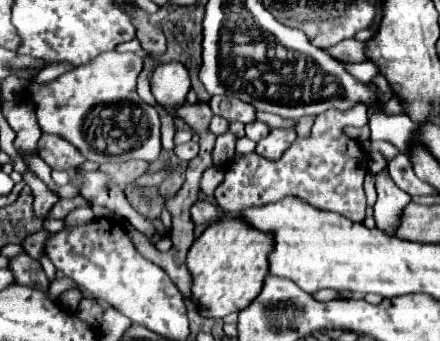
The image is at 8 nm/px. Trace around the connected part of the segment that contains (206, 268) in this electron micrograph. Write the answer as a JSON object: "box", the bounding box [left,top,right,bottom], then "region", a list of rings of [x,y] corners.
{"box":[187,219,271,319],"region":[[[225,219],[211,223],[191,245],[187,253],[187,269],[191,273],[193,303],[207,309],[209,319],[219,319],[235,311],[243,311],[259,295],[267,275],[267,255],[271,253],[271,237],[249,227],[241,219]]]}

